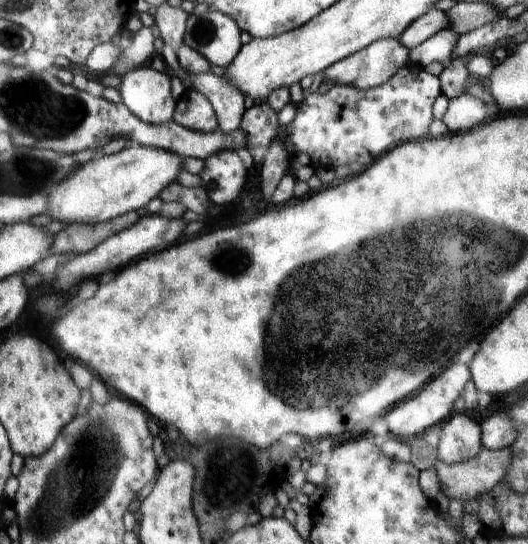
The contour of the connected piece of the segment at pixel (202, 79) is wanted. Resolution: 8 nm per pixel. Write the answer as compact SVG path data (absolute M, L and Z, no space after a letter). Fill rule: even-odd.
M181 66L177 72L171 74L177 74L189 80L191 88L205 95L214 108L219 129L229 134L240 130L247 102L244 96L226 81L225 77L208 71L191 74Z

